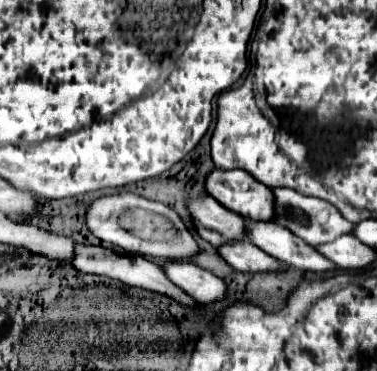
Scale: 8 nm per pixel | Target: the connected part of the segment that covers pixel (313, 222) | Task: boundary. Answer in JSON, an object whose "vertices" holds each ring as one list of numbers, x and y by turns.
{"vertices":[[271,189,271,191,275,195,273,219,279,225,287,227,293,235,307,241,309,245,321,245,321,243,327,243,327,241,351,231,351,223,347,219,343,219,341,213,331,203,327,203,323,199,317,199,317,197,301,195,293,189]]}

